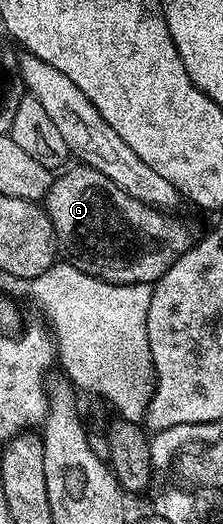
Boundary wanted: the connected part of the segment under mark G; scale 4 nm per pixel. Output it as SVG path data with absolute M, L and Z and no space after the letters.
M76 163L73 169L67 169L53 180L46 198L46 208L52 220L57 246L65 258L79 259L82 271L119 285L152 285L193 245L194 236L188 230L187 223L179 221L176 215L142 203L134 195L122 191L118 183L106 179L102 171L91 169L86 164Z

